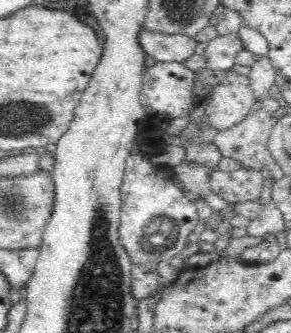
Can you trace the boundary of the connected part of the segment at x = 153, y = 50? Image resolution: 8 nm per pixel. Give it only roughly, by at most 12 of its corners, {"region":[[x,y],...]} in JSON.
{"region":[[177,33],[140,34],[156,61],[185,63],[195,54],[194,37]]}

